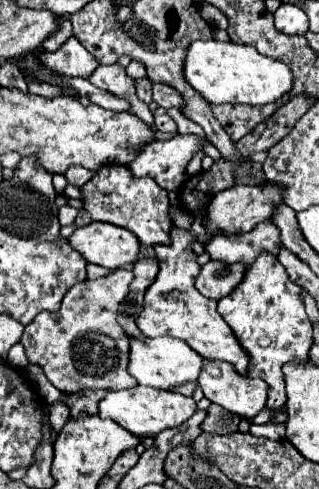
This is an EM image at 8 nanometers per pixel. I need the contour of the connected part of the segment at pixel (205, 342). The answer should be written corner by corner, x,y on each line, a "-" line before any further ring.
196,214
191,231
183,231
173,227
171,233
171,245
155,245
155,255
159,261
159,273
145,291
145,307
137,317
137,327
145,337
177,337
185,341
195,353
199,353
205,359
221,359
231,363
237,373
245,375
245,369
249,365
249,357
245,357
241,345
237,345
237,339
233,337
233,331
225,325
223,317
217,313
217,301
203,297
195,289
195,277
199,275
199,263
197,255
191,251
191,243
195,241
195,235
206,234
210,237
220,235
209,233
202,225
202,216

